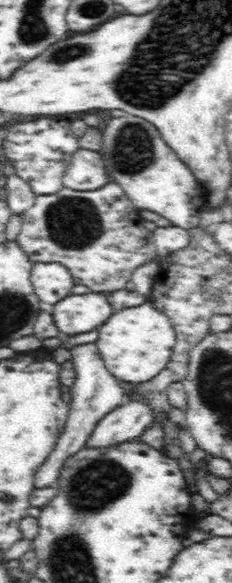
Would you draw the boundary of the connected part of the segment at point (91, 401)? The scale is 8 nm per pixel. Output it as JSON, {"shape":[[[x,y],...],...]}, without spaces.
{"shape":[[[96,341],[76,345],[76,347],[72,347],[71,353],[71,362],[74,364],[77,374],[74,385],[69,389],[72,395],[72,402],[68,406],[69,414],[64,423],[64,431],[58,438],[53,452],[44,460],[32,479],[35,489],[46,489],[57,485],[63,463],[67,458],[86,447],[86,441],[96,424],[107,413],[114,411],[127,401],[125,390],[120,386],[119,379],[116,379],[105,366],[104,358],[100,355]]]}

